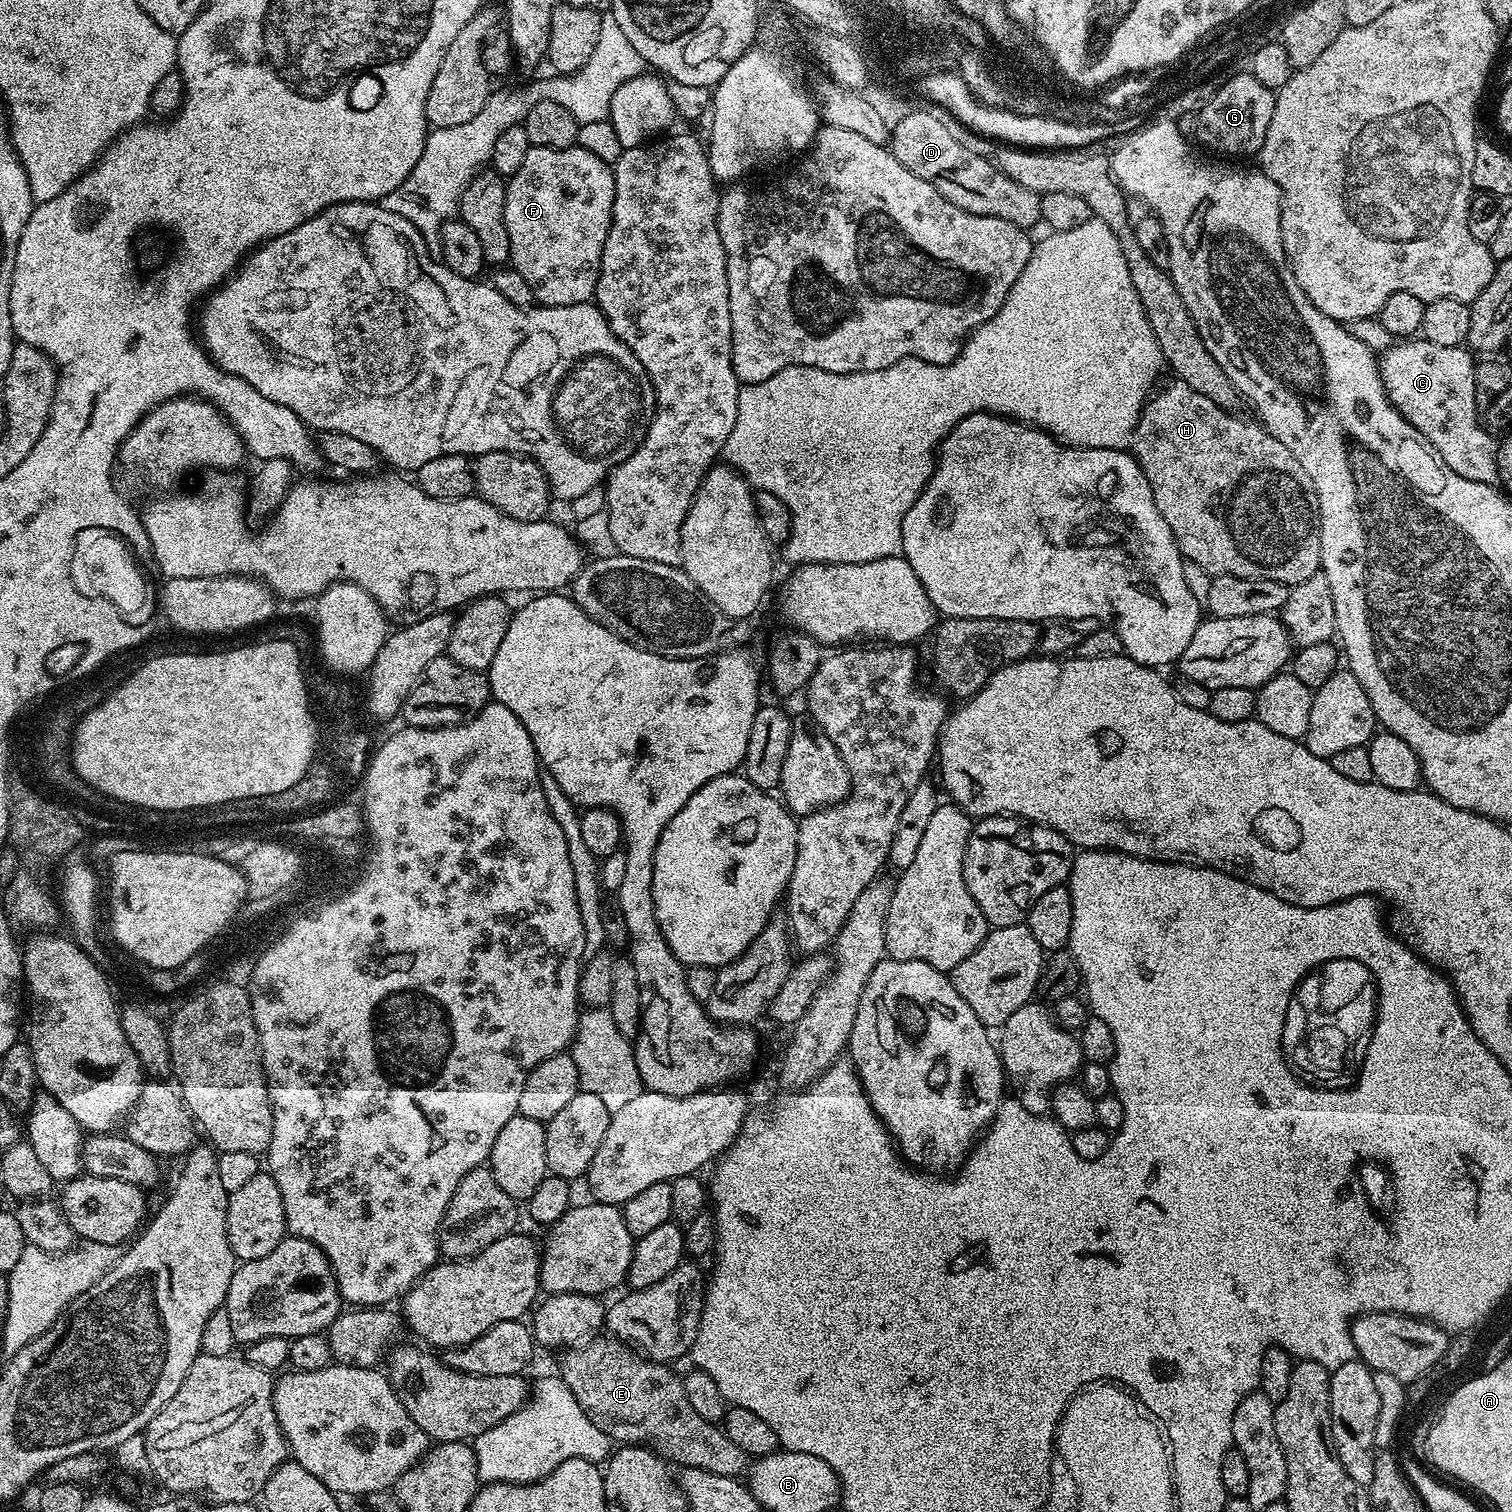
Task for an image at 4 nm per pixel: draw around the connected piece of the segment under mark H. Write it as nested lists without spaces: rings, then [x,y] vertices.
[[[1181,382],[1173,383],[1165,392],[1157,391],[1144,405],[1136,423],[1136,429],[1132,432],[1130,451],[1136,457],[1142,474],[1146,474],[1146,482],[1150,482],[1150,494],[1154,494],[1154,506],[1158,506],[1158,514],[1166,518],[1166,526],[1170,526],[1176,545],[1180,547],[1180,555],[1190,562],[1198,562],[1198,566],[1202,566],[1202,570],[1209,572],[1212,577],[1237,576],[1251,580],[1273,580],[1289,586],[1298,585],[1306,578],[1310,578],[1310,574],[1318,571],[1320,563],[1320,533],[1316,530],[1312,530],[1312,533],[1300,532],[1298,489],[1292,488],[1289,492],[1284,488],[1278,489],[1277,492],[1272,489],[1272,448],[1274,449],[1272,435],[1255,419],[1243,420],[1235,411],[1228,411],[1216,405],[1210,398],[1201,396],[1190,386]]]

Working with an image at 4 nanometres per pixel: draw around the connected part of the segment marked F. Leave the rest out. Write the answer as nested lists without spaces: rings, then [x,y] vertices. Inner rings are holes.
[[[579,146],[570,148],[531,147],[526,158],[522,158],[522,166],[518,166],[518,170],[513,176],[507,177],[504,193],[506,194],[506,234],[510,234],[510,264],[511,267],[518,270],[518,274],[522,274],[522,278],[526,278],[526,283],[530,286],[533,297],[545,308],[589,303],[596,294],[602,250],[606,246],[606,234],[610,234],[610,226],[612,225],[612,211],[614,210],[613,165],[602,162],[602,158],[594,158],[594,154],[590,154],[590,150]]]

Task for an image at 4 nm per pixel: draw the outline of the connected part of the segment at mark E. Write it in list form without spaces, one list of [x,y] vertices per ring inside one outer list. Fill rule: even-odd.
[[[593,1338],[567,1349],[560,1360],[558,1375],[570,1386],[574,1398],[586,1410],[590,1422],[617,1445],[651,1446],[665,1460],[681,1469],[710,1470],[710,1474],[743,1477],[750,1458],[724,1432],[720,1424],[706,1422],[690,1406],[684,1381],[664,1362],[649,1362],[629,1345],[615,1339]]]

